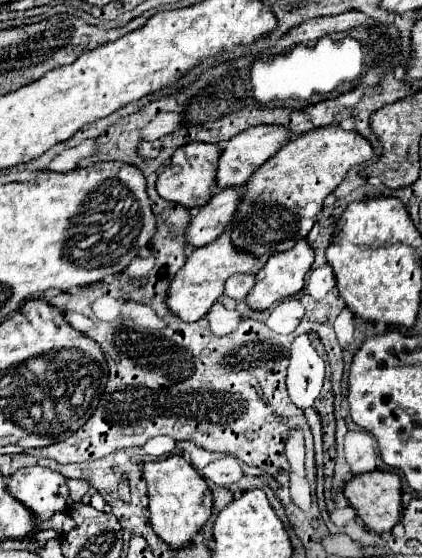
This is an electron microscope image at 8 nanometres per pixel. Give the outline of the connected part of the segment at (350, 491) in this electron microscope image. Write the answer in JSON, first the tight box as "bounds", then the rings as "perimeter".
{"bounds":[343,472,401,534],"perimeter":[[[365,472],[363,476],[353,476],[345,486],[343,494],[349,504],[357,510],[357,516],[365,522],[365,526],[377,534],[391,532],[391,528],[401,518],[401,480],[395,472]]]}

